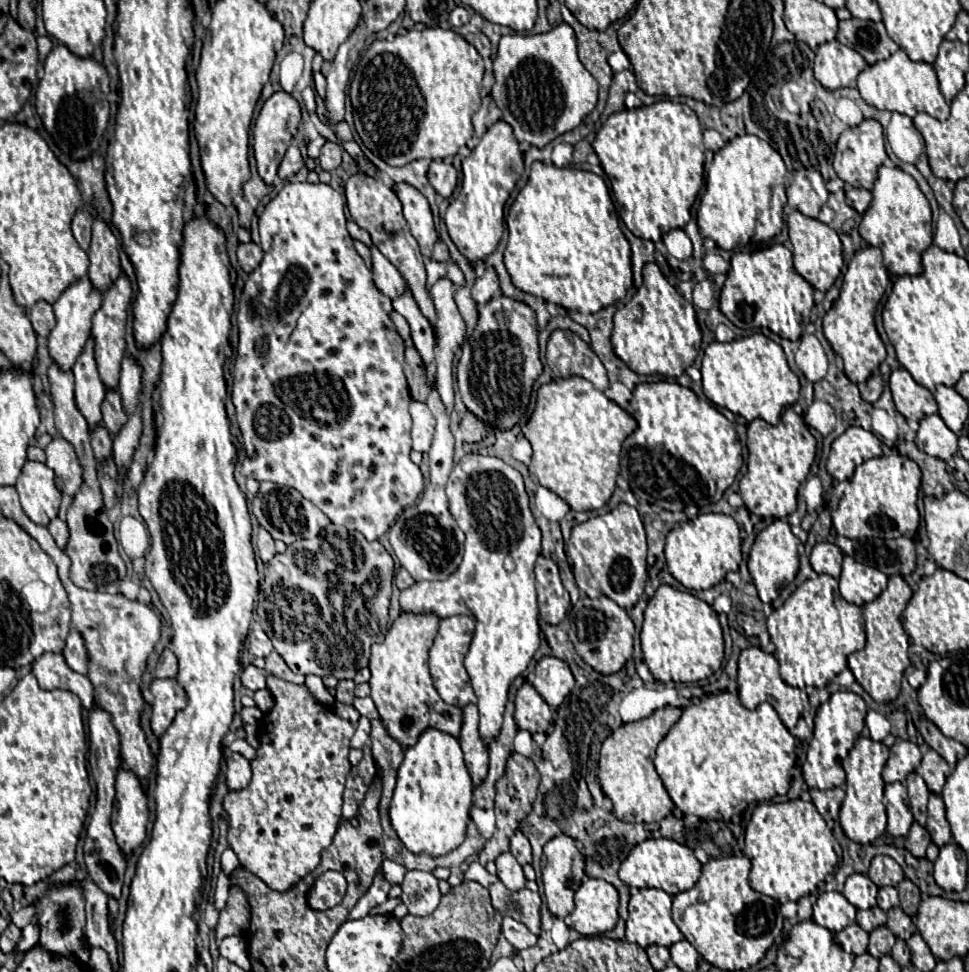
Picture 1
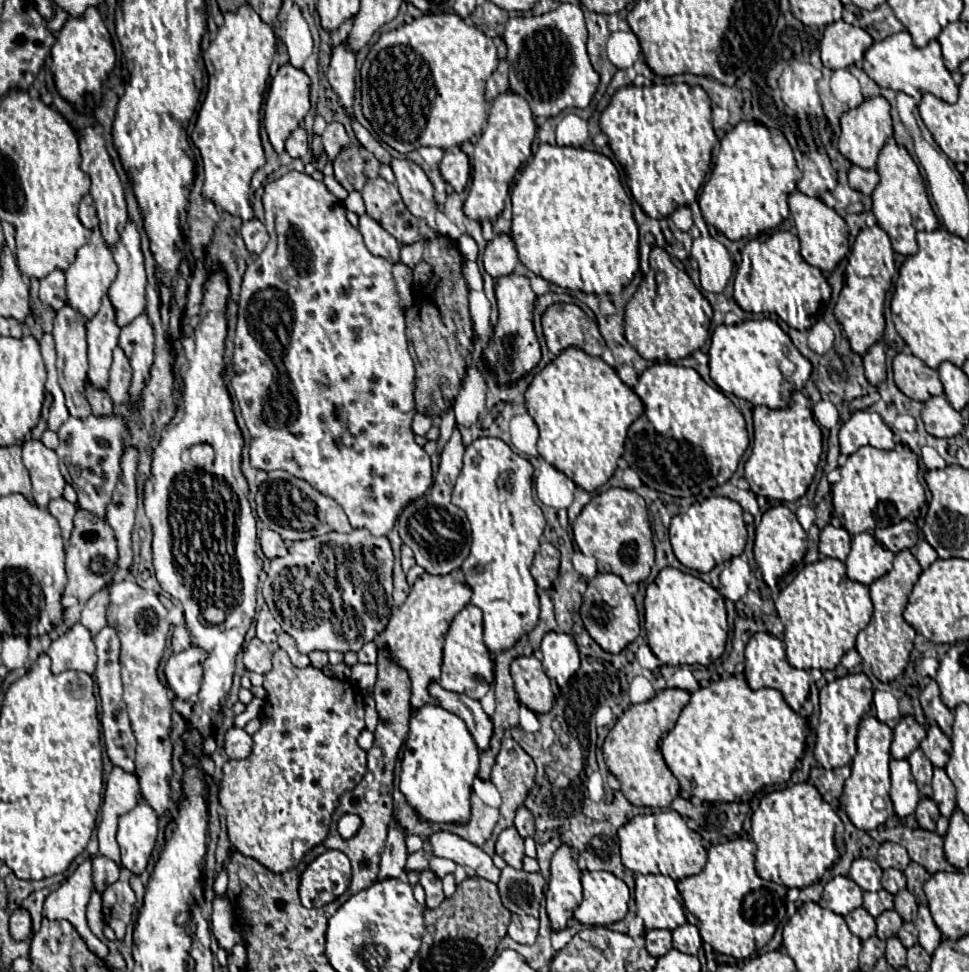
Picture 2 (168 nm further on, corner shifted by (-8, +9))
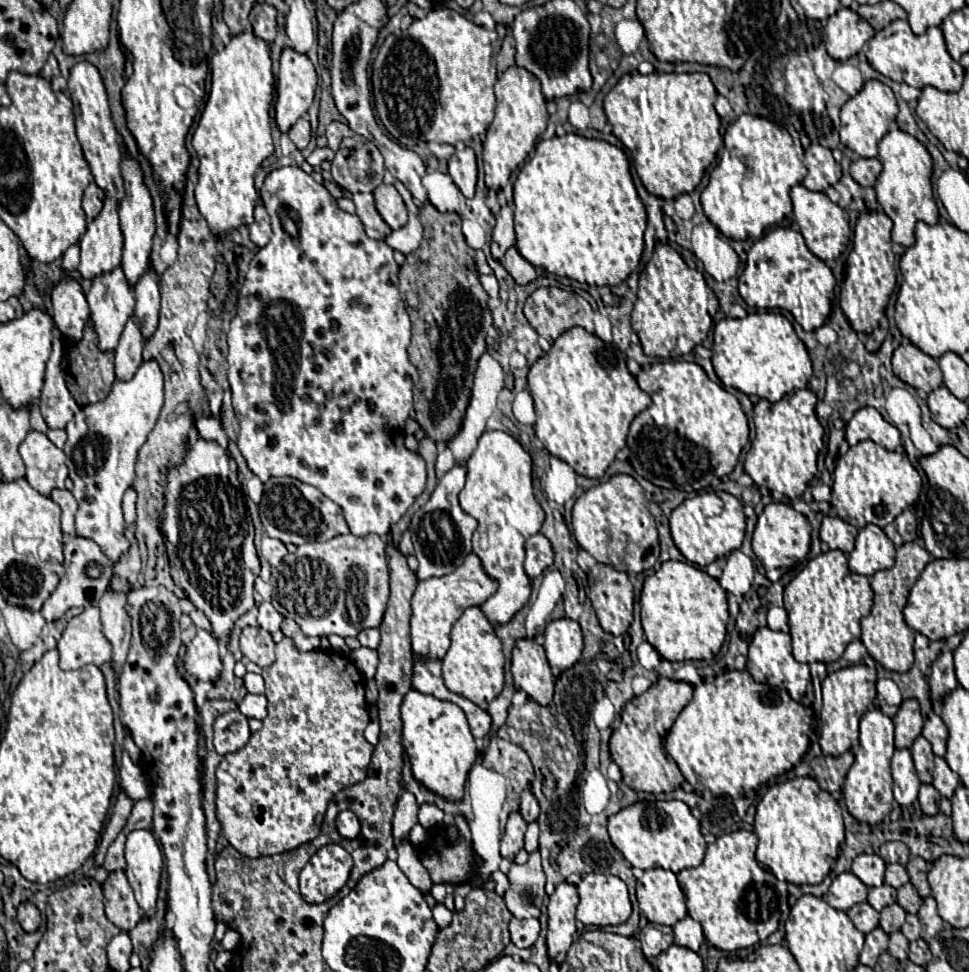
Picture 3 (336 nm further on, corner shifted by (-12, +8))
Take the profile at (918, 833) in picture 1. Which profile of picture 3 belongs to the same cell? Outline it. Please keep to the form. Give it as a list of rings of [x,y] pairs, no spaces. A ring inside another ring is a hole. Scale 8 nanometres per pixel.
[[[922,785],[920,787],[920,795],[918,795],[918,801],[920,801],[920,807],[924,811],[924,815],[936,815],[940,809],[940,793],[932,787],[932,785]]]

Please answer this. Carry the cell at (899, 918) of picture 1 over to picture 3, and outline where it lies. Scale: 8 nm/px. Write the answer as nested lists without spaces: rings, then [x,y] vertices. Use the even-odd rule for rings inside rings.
[[[906,883],[906,885],[902,885],[900,889],[898,889],[898,905],[904,909],[904,911],[908,911],[908,913],[916,913],[918,911],[918,907],[920,907],[920,903],[922,903],[922,899],[920,899],[920,895],[916,893],[916,889],[912,887],[912,883]]]

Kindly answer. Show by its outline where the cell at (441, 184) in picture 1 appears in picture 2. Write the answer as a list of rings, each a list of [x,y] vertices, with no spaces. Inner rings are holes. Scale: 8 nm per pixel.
[[[452,148],[452,150],[446,150],[444,152],[444,158],[440,162],[440,172],[444,176],[444,180],[456,190],[456,192],[462,192],[466,188],[466,182],[468,182],[468,176],[470,176],[470,164],[468,164],[468,156],[458,150],[458,148]]]

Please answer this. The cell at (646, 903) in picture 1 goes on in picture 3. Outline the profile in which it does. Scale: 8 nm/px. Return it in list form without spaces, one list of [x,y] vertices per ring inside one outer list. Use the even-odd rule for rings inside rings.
[[[648,869],[636,883],[636,897],[642,915],[652,923],[674,925],[684,919],[684,893],[672,871]]]

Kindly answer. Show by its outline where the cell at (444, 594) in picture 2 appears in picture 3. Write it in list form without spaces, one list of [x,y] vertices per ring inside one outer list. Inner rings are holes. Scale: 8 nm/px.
[[[470,553],[468,559],[450,575],[432,577],[418,581],[416,593],[412,597],[412,649],[426,659],[442,659],[450,647],[450,629],[462,615],[466,607],[482,605],[490,595],[496,593],[496,581],[484,571],[476,553]]]

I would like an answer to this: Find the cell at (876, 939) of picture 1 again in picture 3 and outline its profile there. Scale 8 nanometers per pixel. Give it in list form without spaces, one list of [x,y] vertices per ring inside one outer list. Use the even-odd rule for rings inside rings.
[[[892,903],[888,907],[882,909],[882,917],[880,917],[880,927],[886,931],[886,933],[892,933],[892,931],[898,931],[904,923],[904,917],[906,917],[906,911],[898,905],[898,903]]]

